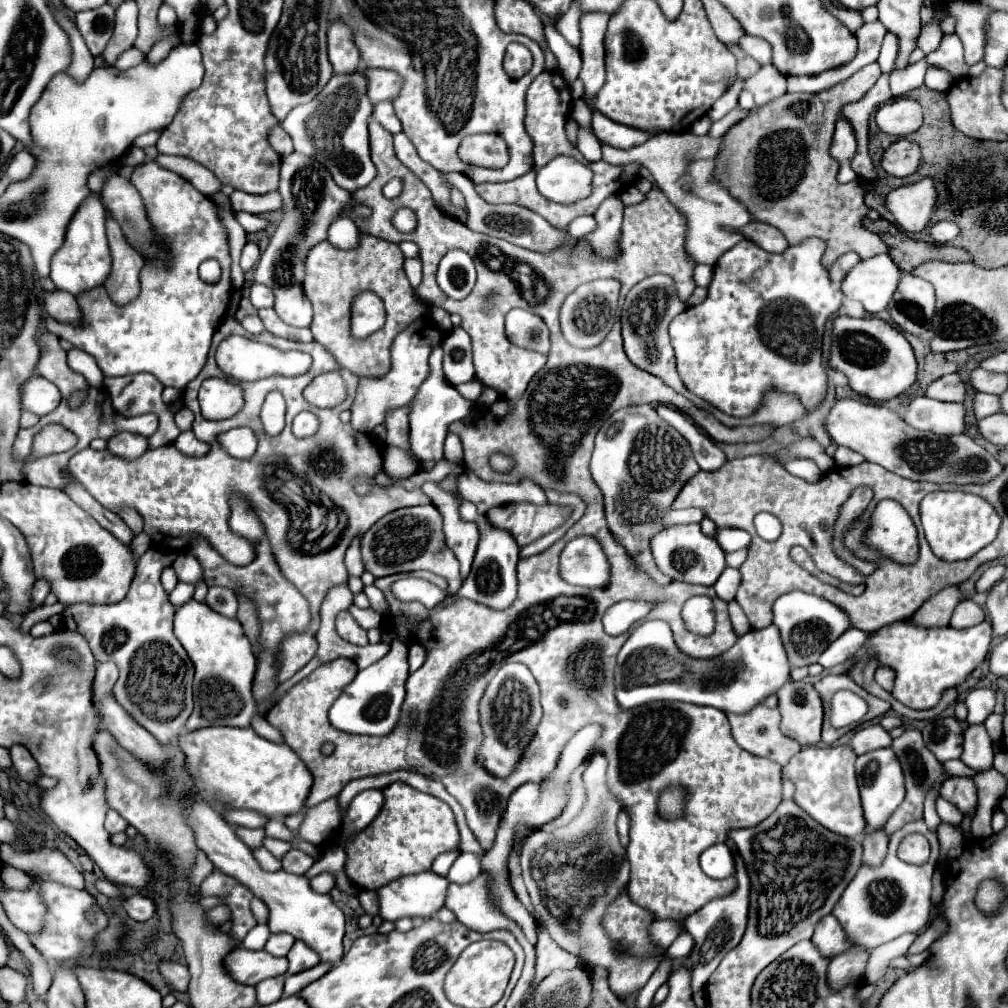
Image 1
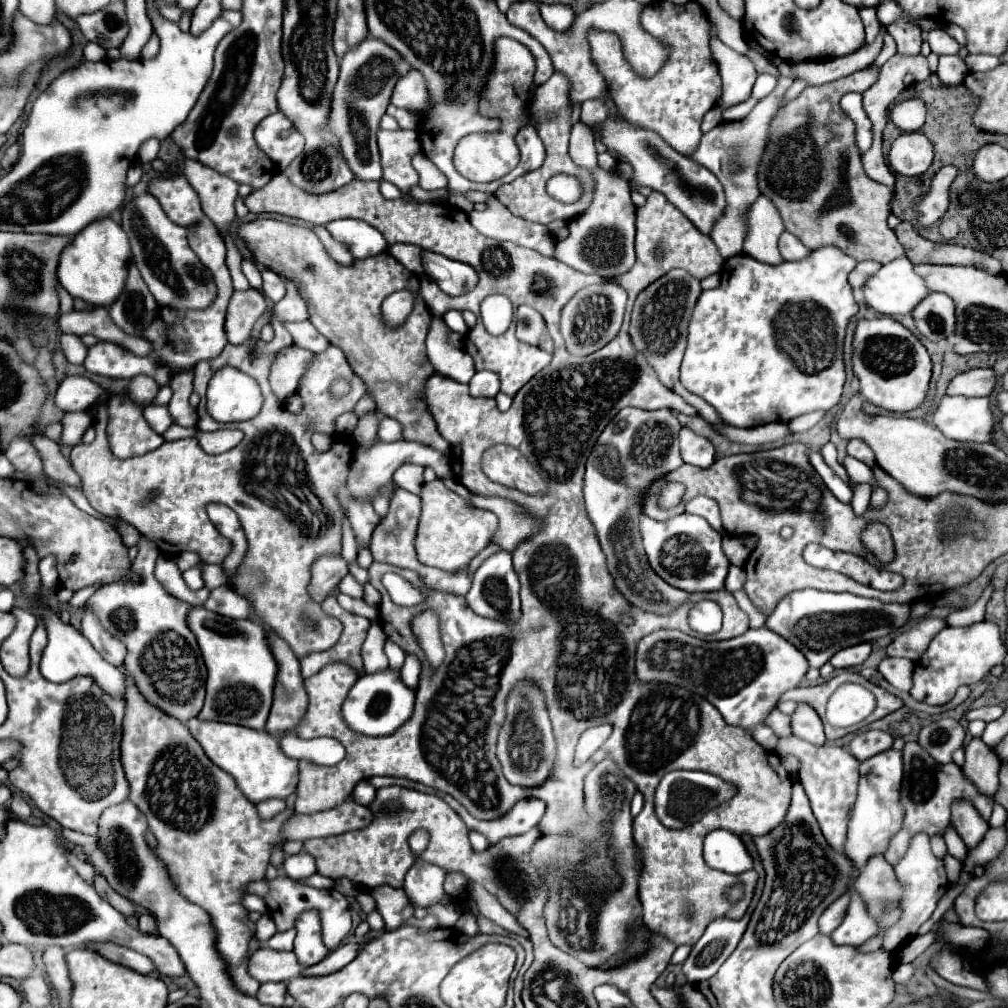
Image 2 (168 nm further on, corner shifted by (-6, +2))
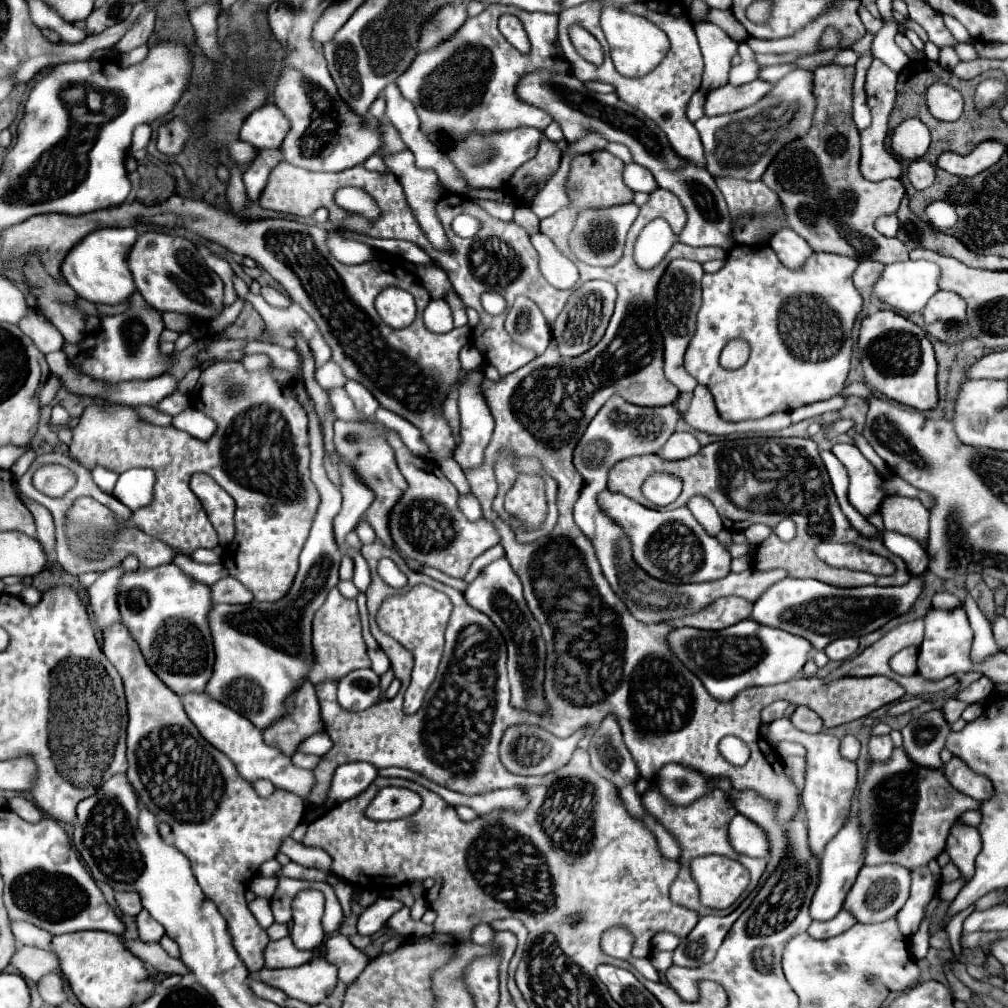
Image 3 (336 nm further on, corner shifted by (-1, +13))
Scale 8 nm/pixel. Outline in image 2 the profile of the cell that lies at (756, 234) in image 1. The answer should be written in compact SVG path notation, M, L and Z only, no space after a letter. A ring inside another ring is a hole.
M788 231L782 233L782 237L780 237L780 241L778 241L778 247L780 247L780 253L782 253L784 261L798 261L798 259L802 259L802 257L806 257L806 255L810 253L810 249L806 249L806 247L798 241L798 237L794 237L794 235L788 233Z

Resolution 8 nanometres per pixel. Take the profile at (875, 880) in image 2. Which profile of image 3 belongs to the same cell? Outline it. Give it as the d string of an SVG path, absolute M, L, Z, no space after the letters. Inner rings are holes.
M879 864L879 866L863 866L853 888L849 890L843 908L849 910L857 922L863 924L875 924L875 922L885 922L893 918L909 898L909 884L911 876L909 870L897 864Z

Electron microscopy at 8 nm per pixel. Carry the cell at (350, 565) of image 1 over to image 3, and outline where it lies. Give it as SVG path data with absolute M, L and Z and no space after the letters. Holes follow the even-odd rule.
M347 380L345 382L345 390L347 394L351 396L351 400L355 402L355 408L361 410L363 416L373 416L375 410L379 408L379 402L371 396L371 392L365 390L365 386L361 386L359 382L353 382L353 380Z

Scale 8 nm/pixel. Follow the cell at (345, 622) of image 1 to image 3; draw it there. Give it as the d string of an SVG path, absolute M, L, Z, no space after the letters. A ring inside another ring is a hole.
M333 588L325 600L325 604L317 610L313 620L313 650L315 650L315 666L309 674L311 682L323 680L339 680L351 670L369 668L367 646L361 636L361 622L357 612L357 602L343 598L337 588Z

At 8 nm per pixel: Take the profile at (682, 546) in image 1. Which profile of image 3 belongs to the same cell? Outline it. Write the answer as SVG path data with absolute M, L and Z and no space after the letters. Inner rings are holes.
M603 490L597 504L607 518L617 522L631 542L631 554L651 578L669 582L669 584L687 584L687 582L711 582L725 578L731 572L731 556L719 544L717 538L709 536L703 526L693 518L689 508L677 508L671 512L651 510L639 502L627 498L625 494Z

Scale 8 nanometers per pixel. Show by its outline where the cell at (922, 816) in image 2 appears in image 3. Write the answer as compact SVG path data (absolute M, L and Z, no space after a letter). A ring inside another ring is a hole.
M895 748L889 762L869 760L867 772L859 784L857 814L867 828L865 864L877 866L885 862L899 864L907 870L927 866L943 848L951 826L967 810L977 810L981 802L953 790L943 770L927 770L915 766L903 748Z

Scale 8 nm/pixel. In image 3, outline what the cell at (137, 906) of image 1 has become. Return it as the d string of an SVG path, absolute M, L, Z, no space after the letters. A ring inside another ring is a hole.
M143 910L137 916L137 926L139 926L139 938L143 942L159 942L165 934L165 930L151 918L151 914L147 910Z

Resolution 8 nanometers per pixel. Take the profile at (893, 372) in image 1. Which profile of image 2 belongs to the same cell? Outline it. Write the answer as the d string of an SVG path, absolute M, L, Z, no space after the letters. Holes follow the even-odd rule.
M876 317L870 321L860 319L852 347L852 369L860 381L860 395L864 399L896 413L916 409L924 401L932 375L930 355L902 323L892 317Z

